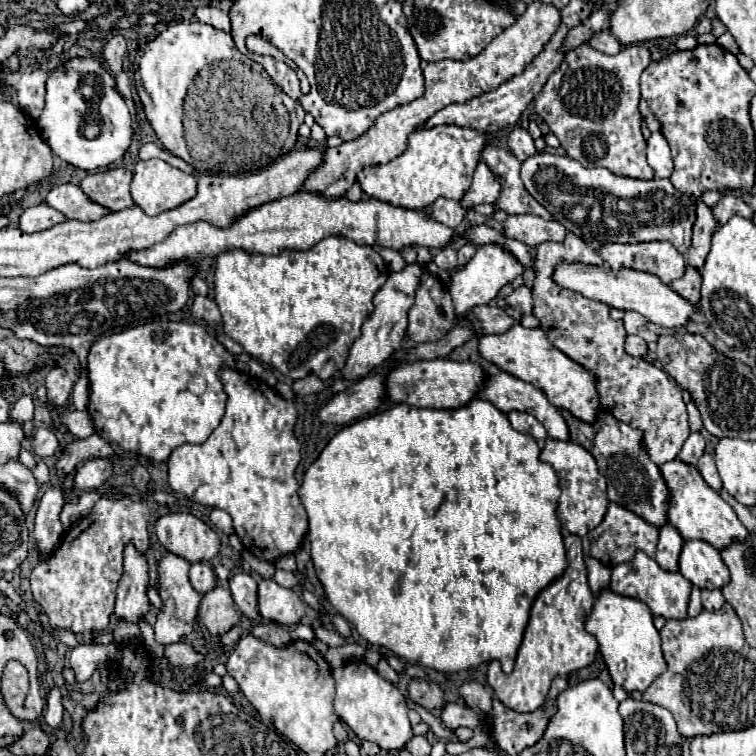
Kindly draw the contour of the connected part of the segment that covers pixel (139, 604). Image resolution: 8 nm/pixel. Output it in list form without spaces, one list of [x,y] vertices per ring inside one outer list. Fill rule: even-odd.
[[[133,544],[123,550],[123,576],[117,586],[115,618],[125,618],[129,622],[139,622],[149,610],[149,598],[145,586],[149,582],[149,568],[145,554],[141,554]]]

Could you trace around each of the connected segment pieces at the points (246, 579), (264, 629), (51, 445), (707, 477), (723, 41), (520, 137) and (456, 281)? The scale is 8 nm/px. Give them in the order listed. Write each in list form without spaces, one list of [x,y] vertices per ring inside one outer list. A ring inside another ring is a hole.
[[[239,572],[229,580],[229,584],[231,584],[233,600],[239,606],[239,610],[247,618],[257,620],[259,612],[257,612],[257,582],[255,582],[255,578],[251,574]]]
[[[261,622],[261,624],[257,624],[253,628],[253,634],[263,638],[263,640],[267,640],[267,642],[271,642],[271,644],[275,644],[275,646],[279,646],[279,648],[287,646],[291,642],[289,630],[279,626],[279,624],[275,624],[275,622]]]
[[[35,428],[33,430],[33,450],[37,456],[45,458],[45,456],[55,456],[59,450],[59,440],[57,436],[47,430],[47,428]]]
[[[703,454],[699,458],[699,464],[697,464],[697,470],[701,472],[703,480],[713,488],[713,490],[721,490],[721,478],[717,474],[717,466],[715,466],[715,460],[711,454]]]
[[[725,32],[718,37],[716,43],[720,46],[723,46],[725,50],[729,50],[729,52],[734,55],[737,55],[740,52],[740,49],[730,32]]]
[[[515,126],[515,128],[511,130],[507,142],[509,142],[511,152],[513,152],[513,154],[517,156],[517,160],[521,160],[521,162],[537,152],[531,134],[529,134],[525,128],[521,128],[521,126]]]
[[[483,244],[483,246],[479,246],[477,254],[465,264],[465,268],[451,276],[449,292],[453,296],[455,314],[463,316],[473,306],[489,304],[489,300],[493,300],[505,284],[511,284],[517,276],[521,276],[523,270],[525,270],[525,266],[511,252],[507,252],[507,248],[503,248],[503,244]]]

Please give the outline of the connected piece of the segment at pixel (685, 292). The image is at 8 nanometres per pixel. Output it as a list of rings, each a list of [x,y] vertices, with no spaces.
[[[687,266],[685,274],[671,282],[671,288],[677,294],[681,294],[683,298],[687,298],[691,304],[697,304],[699,302],[699,288],[701,288],[701,274],[699,274],[699,270]]]

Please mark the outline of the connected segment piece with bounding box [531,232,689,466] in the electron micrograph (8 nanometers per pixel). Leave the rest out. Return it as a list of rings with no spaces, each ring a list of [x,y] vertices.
[[[567,234],[563,242],[543,242],[535,250],[535,280],[533,280],[533,316],[541,322],[541,330],[547,334],[549,342],[567,354],[573,362],[581,364],[597,378],[597,392],[603,410],[611,412],[617,420],[627,422],[631,428],[643,432],[641,446],[647,456],[657,464],[675,460],[683,442],[689,436],[687,410],[681,398],[683,390],[669,380],[669,376],[655,364],[643,358],[633,358],[625,352],[625,328],[621,320],[609,316],[611,306],[589,300],[577,292],[561,288],[553,282],[551,274],[555,266],[563,262],[581,262],[603,266],[603,258],[595,248],[585,244],[579,236]]]

